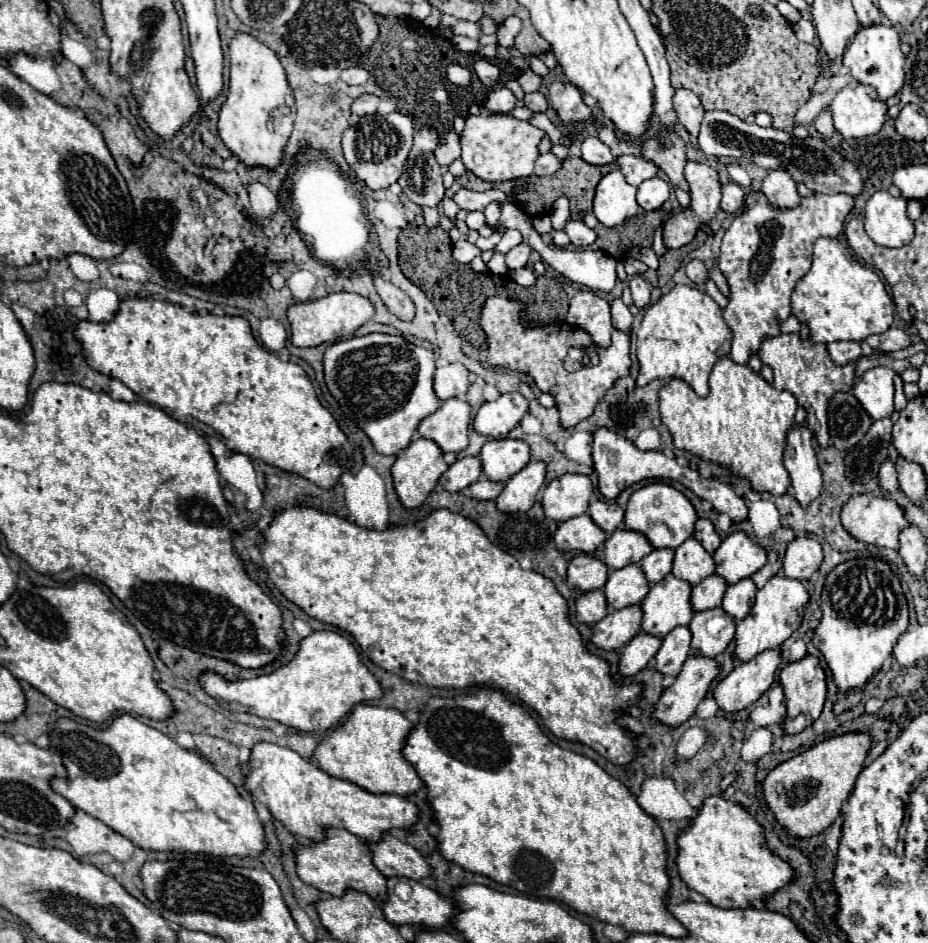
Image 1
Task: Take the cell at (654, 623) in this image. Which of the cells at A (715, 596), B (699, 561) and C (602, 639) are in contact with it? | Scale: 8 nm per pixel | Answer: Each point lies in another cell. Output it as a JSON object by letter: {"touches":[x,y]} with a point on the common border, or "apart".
{"A":{"touches":[690,601]},"B":{"touches":[682,579]},"C":{"touches":[641,617]}}

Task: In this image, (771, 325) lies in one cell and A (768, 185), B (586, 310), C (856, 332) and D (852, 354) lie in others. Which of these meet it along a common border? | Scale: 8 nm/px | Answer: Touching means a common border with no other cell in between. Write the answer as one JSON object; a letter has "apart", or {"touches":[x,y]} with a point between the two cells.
{"A":{"touches":[778,206]},"B":"apart","C":{"touches":[809,268]},"D":"apart"}

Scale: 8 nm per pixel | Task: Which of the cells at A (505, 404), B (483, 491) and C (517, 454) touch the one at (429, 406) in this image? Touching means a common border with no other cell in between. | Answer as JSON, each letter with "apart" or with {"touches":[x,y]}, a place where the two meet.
{"A":"apart","B":"apart","C":"apart"}

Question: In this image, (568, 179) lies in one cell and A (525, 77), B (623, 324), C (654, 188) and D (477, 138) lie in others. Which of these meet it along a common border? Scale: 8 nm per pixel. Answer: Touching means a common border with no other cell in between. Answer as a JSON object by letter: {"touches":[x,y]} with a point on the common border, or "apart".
{"A":"apart","B":"apart","C":"apart","D":{"touches":[497,181]}}

